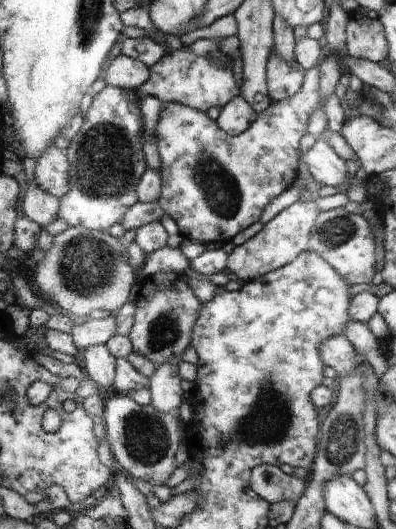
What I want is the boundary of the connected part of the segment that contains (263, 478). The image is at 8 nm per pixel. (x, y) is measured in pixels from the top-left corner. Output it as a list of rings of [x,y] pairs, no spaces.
[[[264,462],[252,470],[250,482],[252,490],[271,505],[282,501],[297,503],[309,480],[306,483],[305,479],[284,474],[279,466]]]

